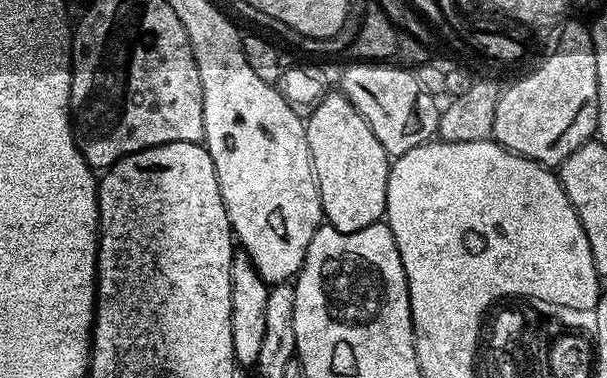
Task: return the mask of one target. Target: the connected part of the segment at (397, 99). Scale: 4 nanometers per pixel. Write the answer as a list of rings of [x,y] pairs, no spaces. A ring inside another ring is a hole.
[[[356,61],[340,75],[339,90],[358,109],[370,125],[384,152],[395,157],[429,142],[437,134],[441,108],[418,86],[415,74],[403,66],[377,65],[372,61]]]

